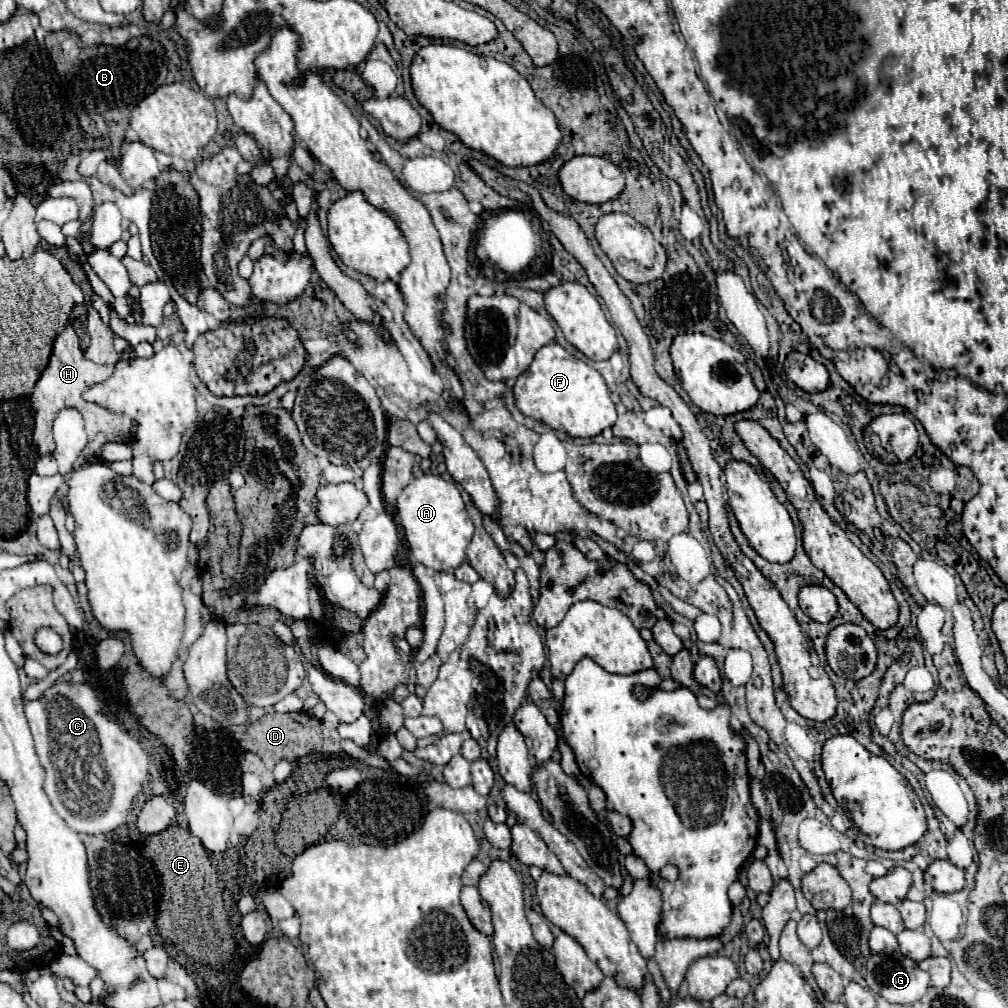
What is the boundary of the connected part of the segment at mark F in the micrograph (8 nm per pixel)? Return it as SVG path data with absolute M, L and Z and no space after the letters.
M558 343L538 349L532 365L516 379L516 407L530 419L542 421L570 437L596 437L616 423L616 407L604 377L588 363L570 355Z

